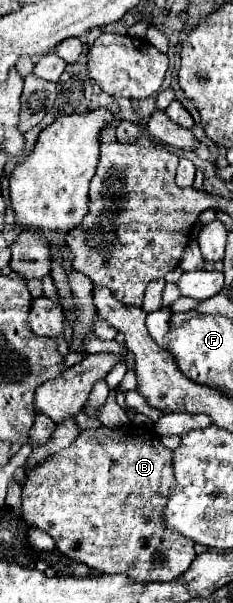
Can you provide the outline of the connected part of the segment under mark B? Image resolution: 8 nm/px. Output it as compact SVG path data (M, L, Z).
M135 425L81 431L67 449L51 455L49 461L39 465L39 469L27 477L21 505L23 519L49 533L61 553L95 567L99 573L123 573L135 583L173 581L183 575L195 559L195 543L187 537L177 537L177 533L169 533L157 517L157 509L165 505L169 485L173 485L173 467L171 451L159 441L157 435L149 433L153 433L151 427Z

